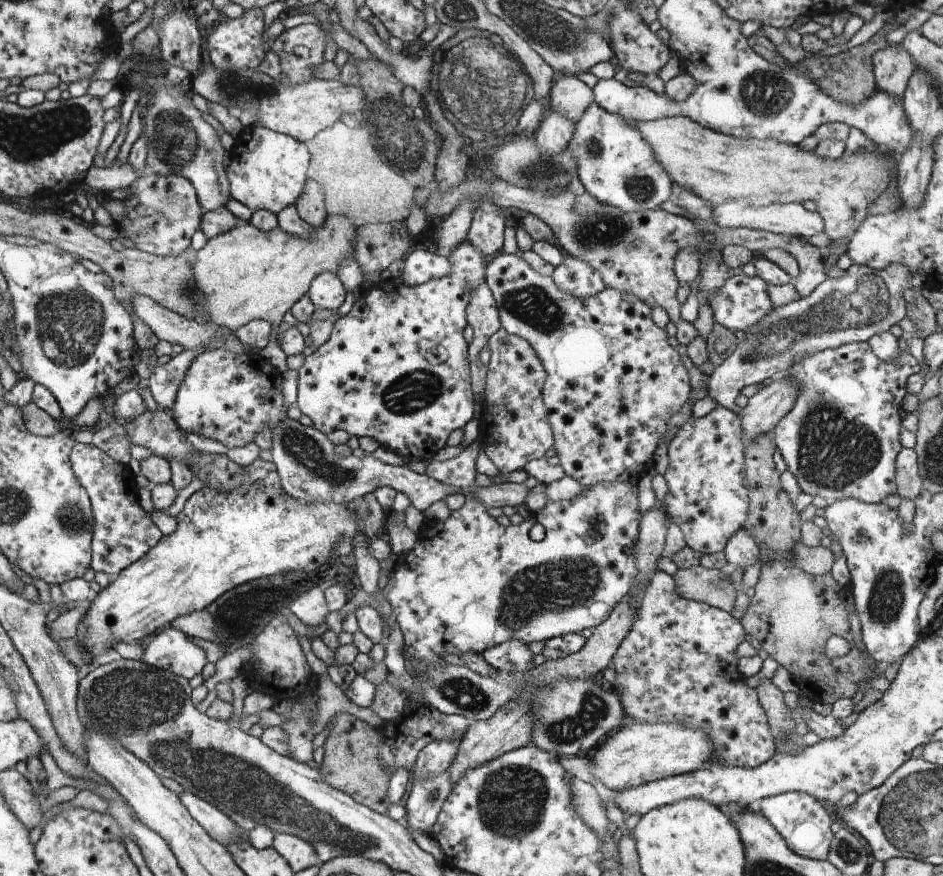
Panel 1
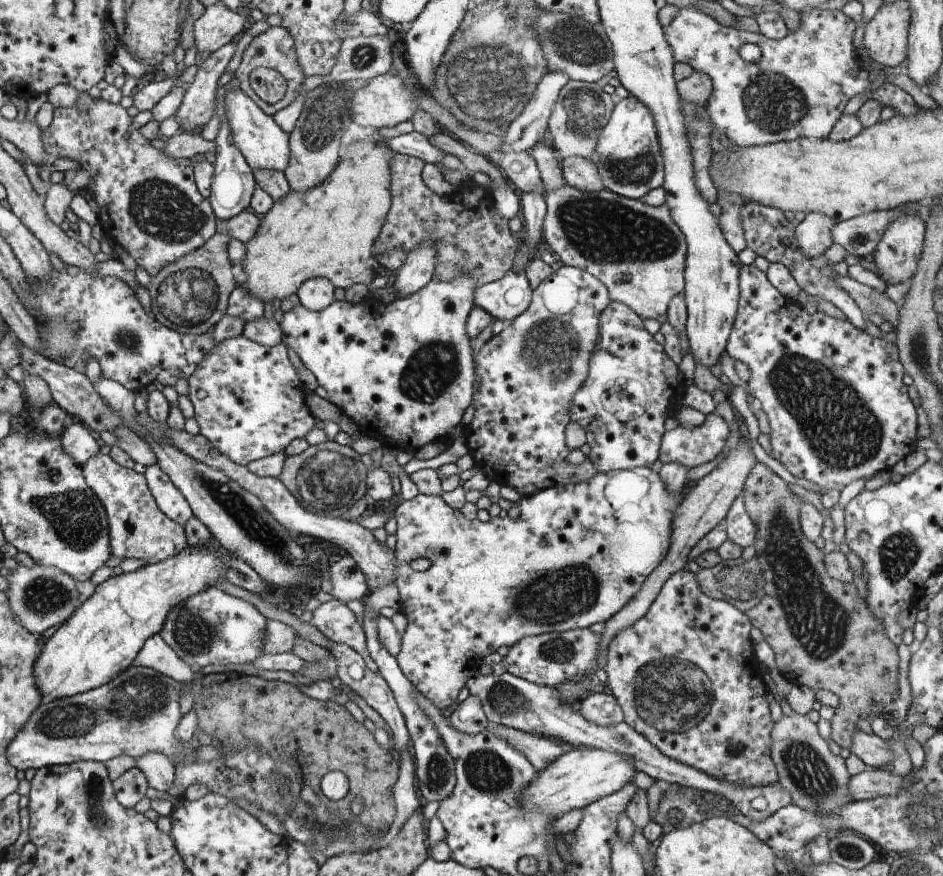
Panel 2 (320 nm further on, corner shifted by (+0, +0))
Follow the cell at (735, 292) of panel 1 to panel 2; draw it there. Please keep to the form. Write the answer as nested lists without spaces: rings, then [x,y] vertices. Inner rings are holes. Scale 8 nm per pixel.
[[[753,265],[741,266],[739,271],[739,296],[737,316],[727,341],[726,354],[732,357],[735,362],[740,360],[750,368],[751,378],[748,382],[750,397],[755,397],[760,401],[760,408],[766,412],[768,419],[770,419],[772,429],[769,436],[772,446],[771,454],[774,459],[778,460],[790,471],[792,476],[804,478],[827,491],[842,491],[854,481],[862,478],[870,479],[877,473],[892,468],[894,464],[916,449],[917,408],[910,400],[908,388],[904,385],[905,369],[899,360],[899,349],[895,343],[888,343],[881,338],[874,338],[866,331],[853,326],[848,320],[837,320],[821,311],[817,311],[815,314],[807,314],[796,300],[784,297],[770,284],[765,272],[761,272]]]

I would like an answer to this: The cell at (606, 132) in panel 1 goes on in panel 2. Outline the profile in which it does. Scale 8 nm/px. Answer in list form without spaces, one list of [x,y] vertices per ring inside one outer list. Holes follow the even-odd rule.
[[[633,95],[628,96],[628,98],[618,102],[613,112],[611,113],[610,121],[600,130],[598,134],[597,146],[595,152],[590,156],[590,159],[596,164],[598,168],[598,173],[602,178],[605,189],[609,189],[611,192],[618,194],[619,196],[628,198],[628,199],[639,199],[650,192],[652,189],[656,189],[663,186],[665,180],[663,157],[661,154],[661,147],[658,141],[657,136],[657,125],[655,124],[653,115],[650,113],[650,110],[640,101],[637,97]]]

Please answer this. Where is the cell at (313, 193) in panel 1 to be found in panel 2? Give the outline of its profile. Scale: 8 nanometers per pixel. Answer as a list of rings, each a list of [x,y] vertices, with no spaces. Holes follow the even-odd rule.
[[[339,82],[323,83],[314,92],[308,94],[306,102],[302,108],[302,114],[294,126],[294,130],[290,133],[290,162],[288,168],[284,170],[283,174],[288,180],[289,186],[294,192],[306,192],[318,184],[322,184],[324,180],[328,180],[333,174],[334,166],[338,162],[339,146],[344,146],[346,142],[346,130],[349,124],[354,124],[354,96],[356,91],[354,88],[340,88]]]

